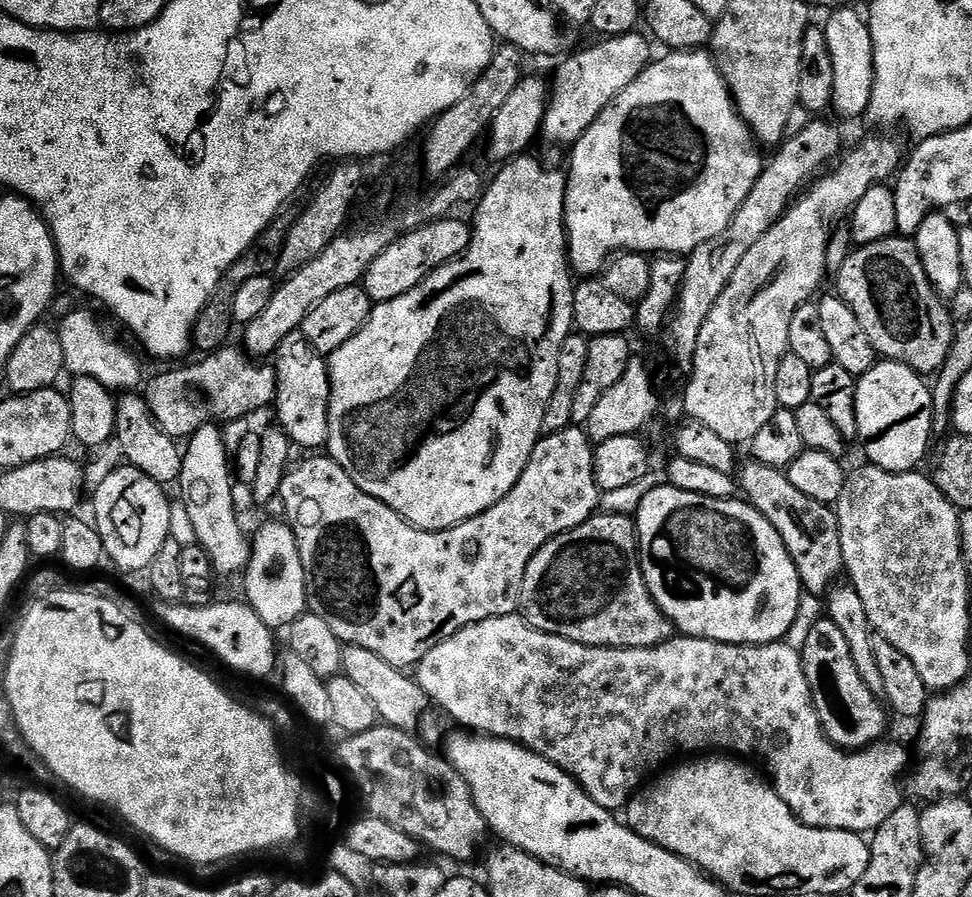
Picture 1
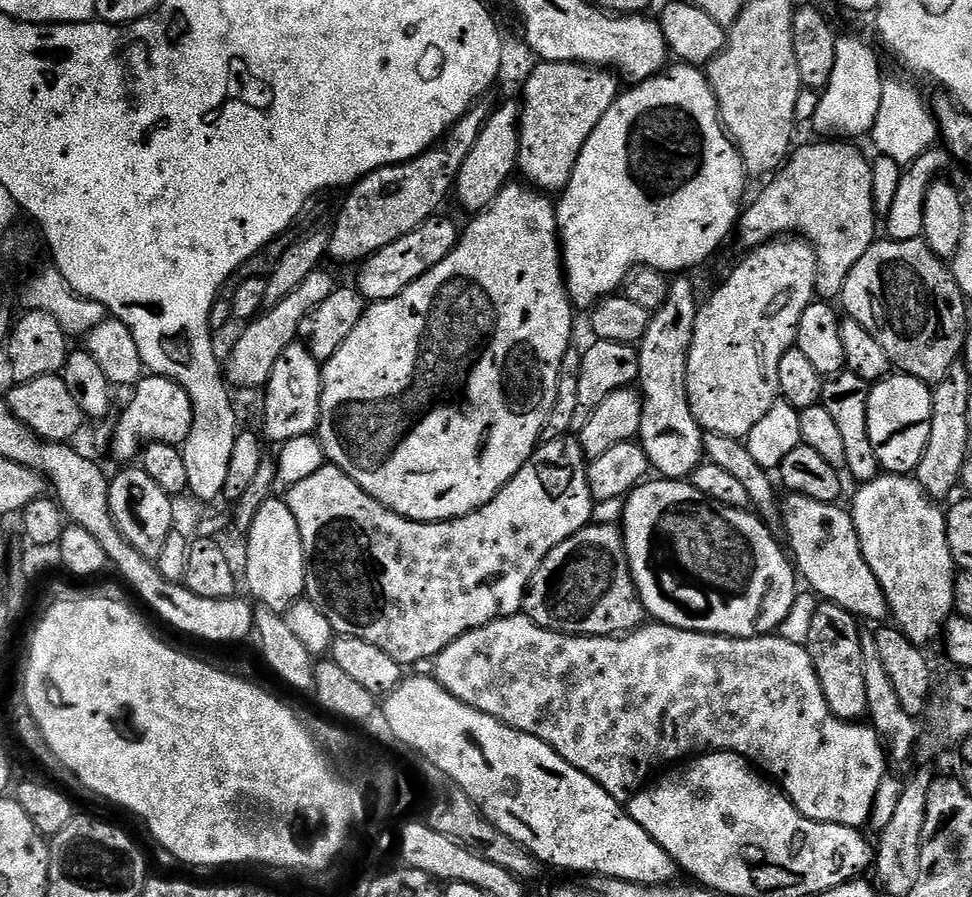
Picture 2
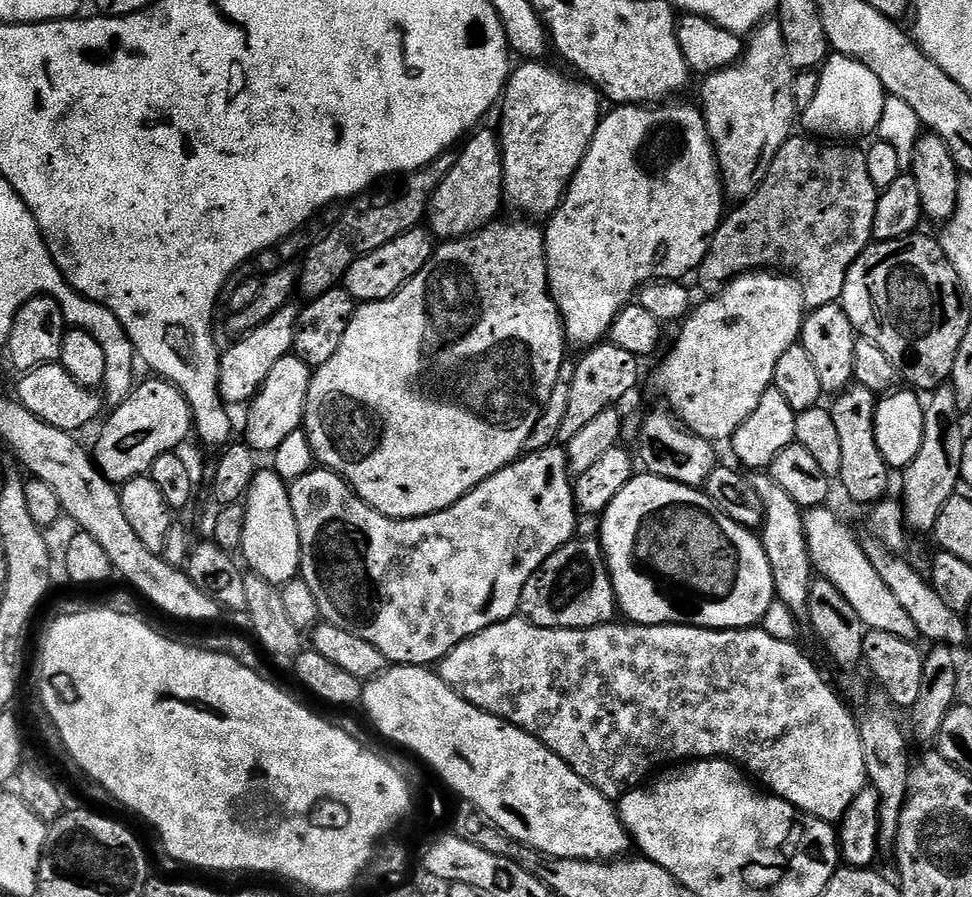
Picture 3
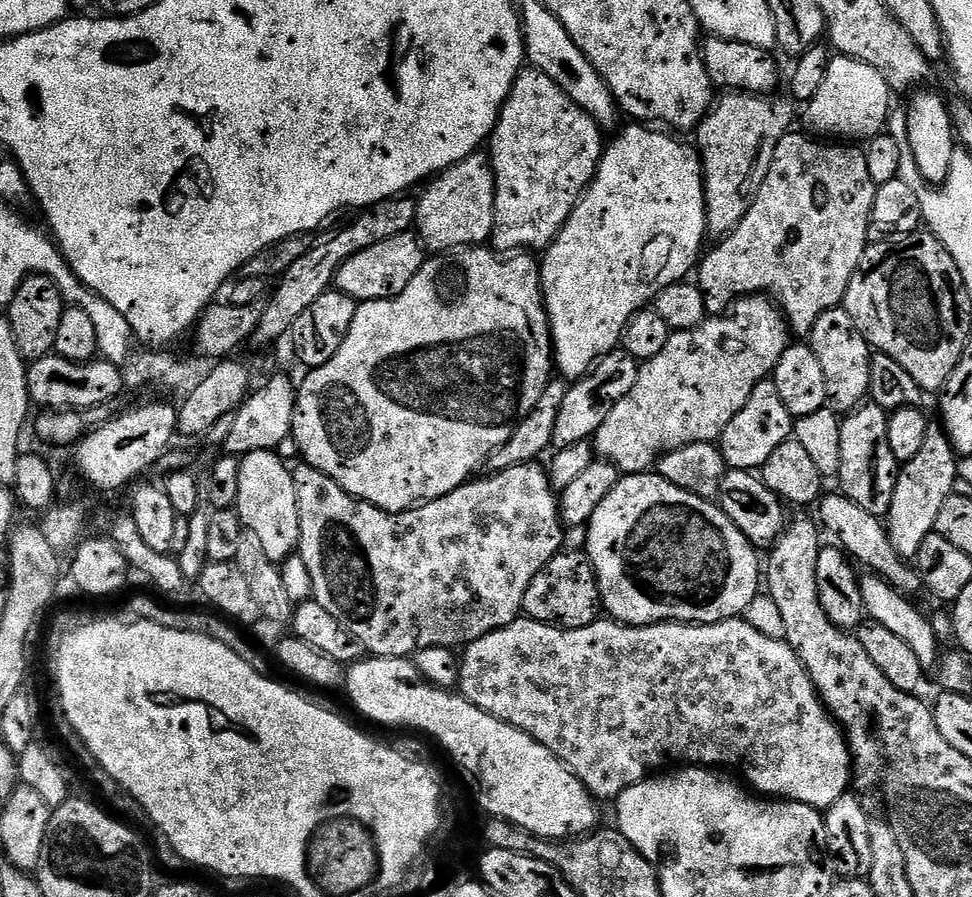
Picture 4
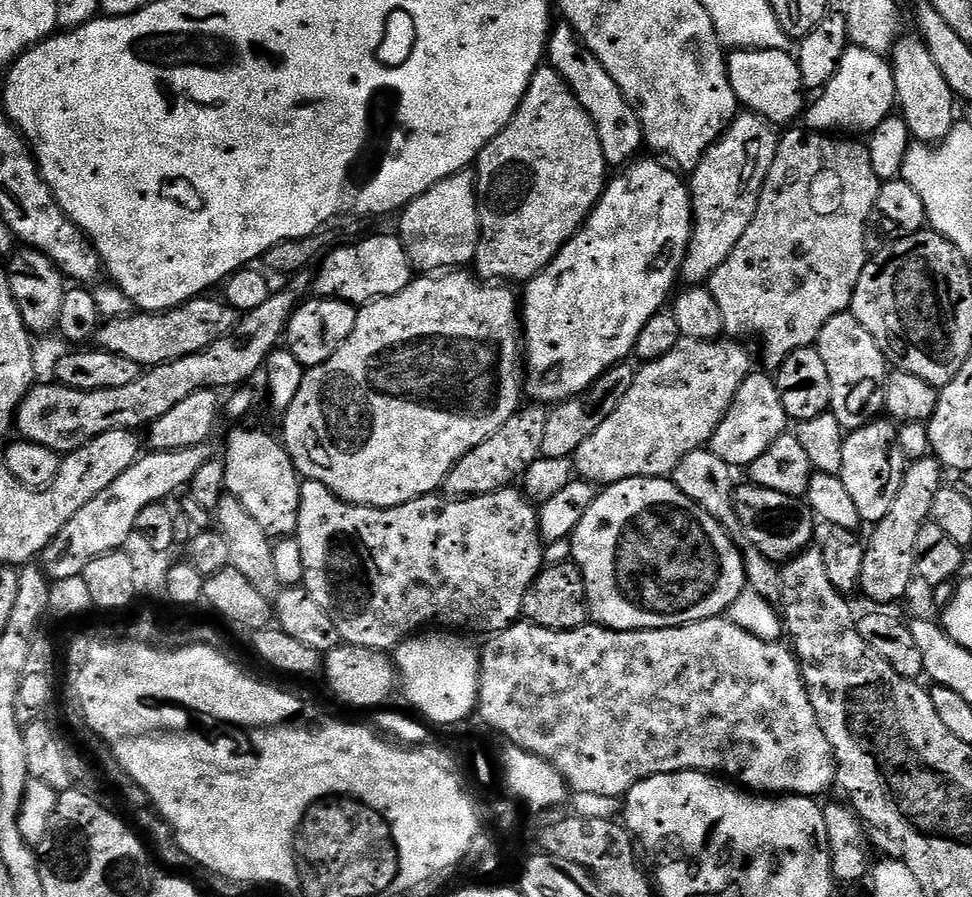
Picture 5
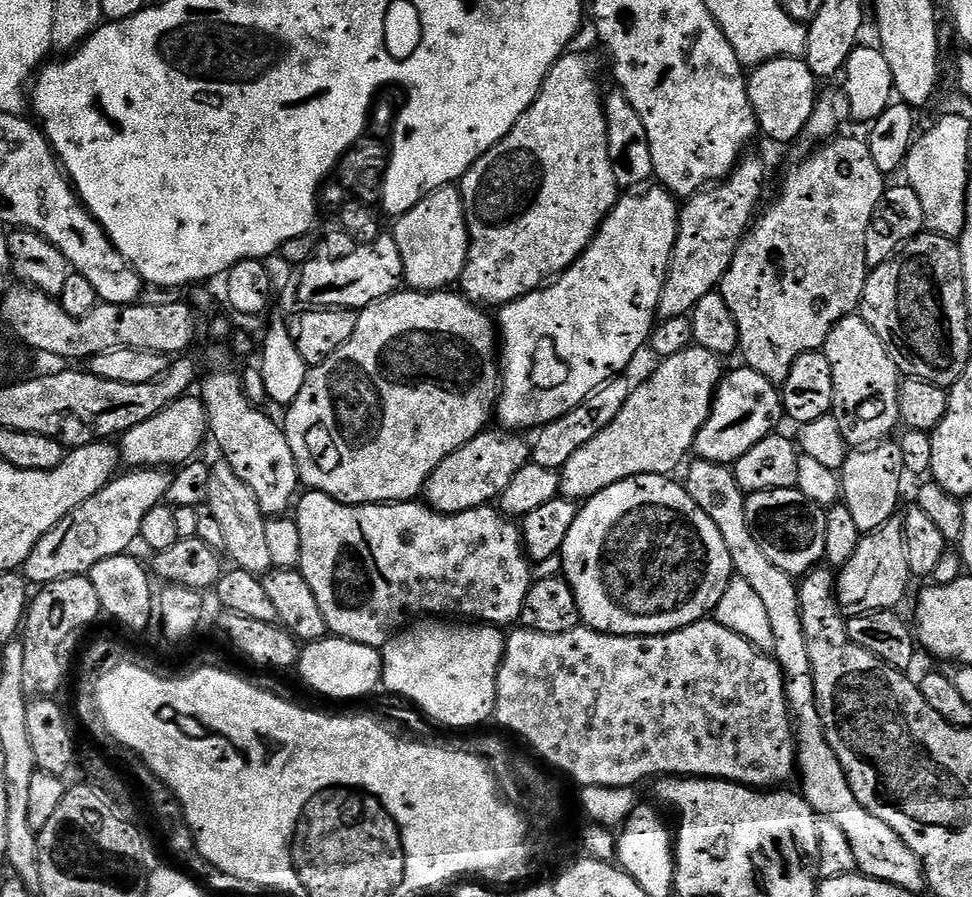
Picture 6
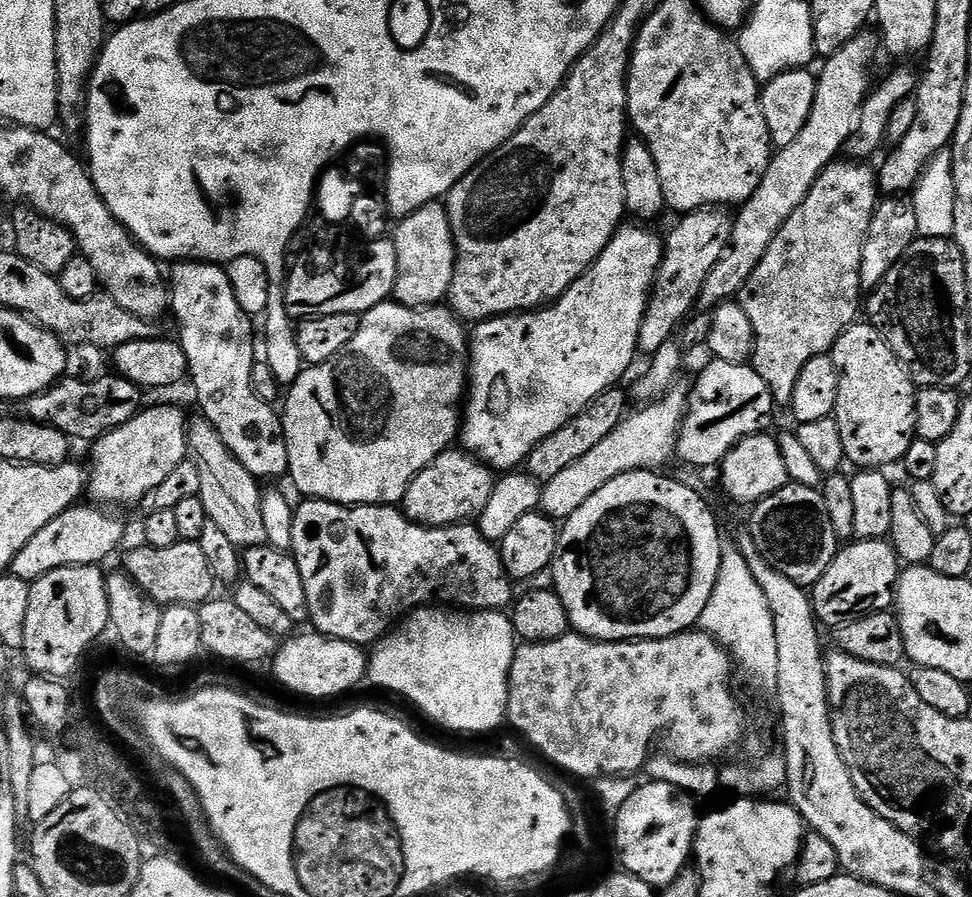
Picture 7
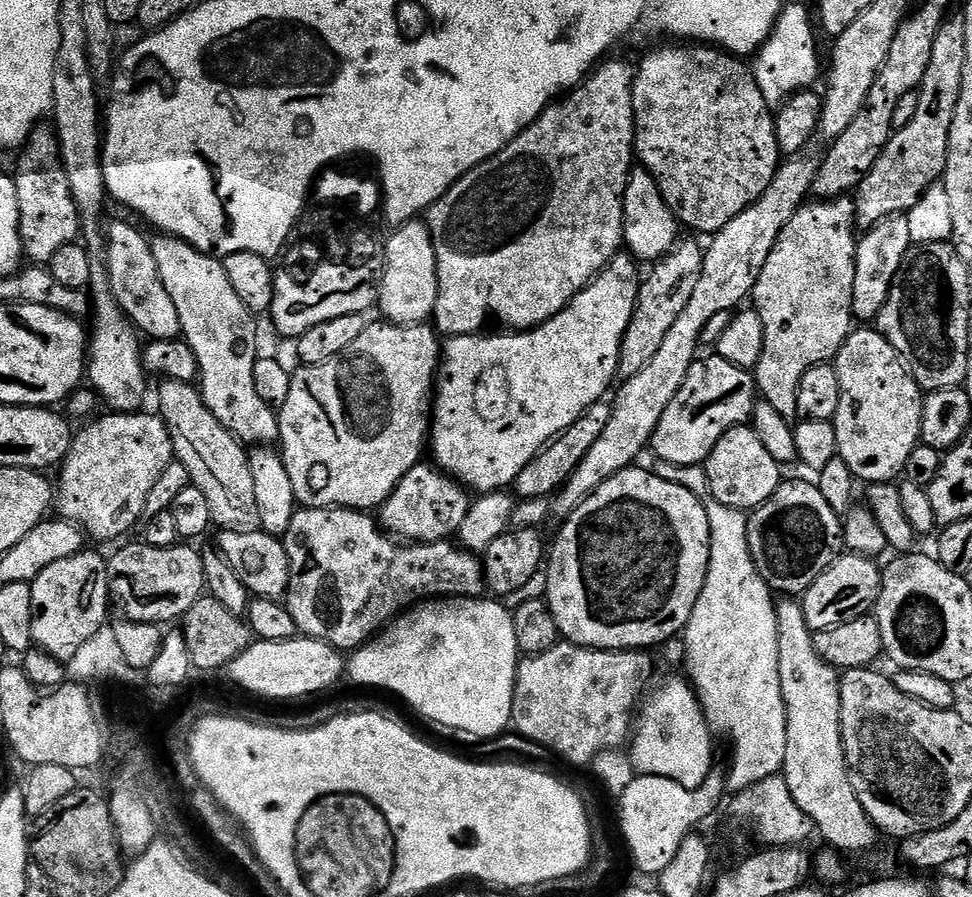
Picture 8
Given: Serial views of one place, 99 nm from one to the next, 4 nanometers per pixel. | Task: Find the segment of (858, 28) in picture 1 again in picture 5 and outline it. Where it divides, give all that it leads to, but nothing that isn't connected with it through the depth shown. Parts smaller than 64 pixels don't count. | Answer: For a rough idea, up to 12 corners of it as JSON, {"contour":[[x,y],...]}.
{"contour":[[850,46],[807,105],[821,134],[871,134],[897,107],[892,65]]}

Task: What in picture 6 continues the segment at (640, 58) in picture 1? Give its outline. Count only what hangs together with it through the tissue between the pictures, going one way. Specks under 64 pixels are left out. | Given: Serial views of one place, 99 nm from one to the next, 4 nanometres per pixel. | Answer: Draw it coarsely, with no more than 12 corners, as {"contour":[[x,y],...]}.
{"contour":[[565,52],[459,181],[458,288],[566,271],[622,189],[600,64]]}

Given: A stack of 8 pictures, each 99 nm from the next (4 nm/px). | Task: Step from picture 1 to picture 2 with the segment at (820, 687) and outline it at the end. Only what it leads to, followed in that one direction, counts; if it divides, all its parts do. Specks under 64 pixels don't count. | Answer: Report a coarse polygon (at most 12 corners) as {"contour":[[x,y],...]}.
{"contour":[[817,603],[806,645],[826,706],[867,711],[857,617]]}

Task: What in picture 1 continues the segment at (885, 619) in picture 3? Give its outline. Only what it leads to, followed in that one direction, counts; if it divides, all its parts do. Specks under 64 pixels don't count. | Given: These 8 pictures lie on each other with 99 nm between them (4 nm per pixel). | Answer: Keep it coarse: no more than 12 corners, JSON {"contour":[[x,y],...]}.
{"contour":[[779,468],[738,472],[747,503],[778,530],[805,593],[841,579],[835,507]]}

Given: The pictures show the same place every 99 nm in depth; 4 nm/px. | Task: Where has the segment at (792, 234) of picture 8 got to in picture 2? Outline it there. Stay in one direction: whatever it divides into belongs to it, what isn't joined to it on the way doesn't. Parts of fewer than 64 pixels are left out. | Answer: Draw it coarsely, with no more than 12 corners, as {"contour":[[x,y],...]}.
{"contour":[[852,142],[799,145],[741,211],[744,250],[816,252],[832,302],[876,243],[872,166]]}

